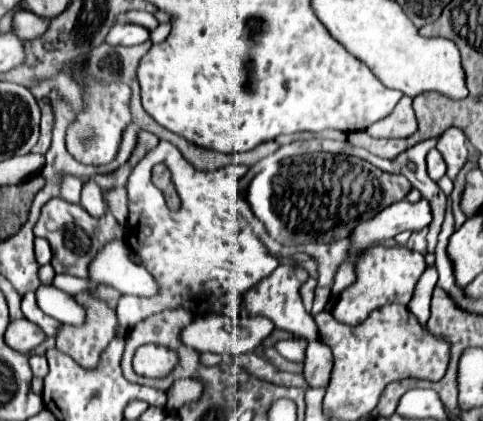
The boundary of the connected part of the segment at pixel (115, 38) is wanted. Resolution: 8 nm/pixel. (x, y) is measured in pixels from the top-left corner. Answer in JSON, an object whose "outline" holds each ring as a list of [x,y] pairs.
{"outline":[[[124,23],[124,25],[112,27],[112,31],[108,33],[106,43],[108,45],[126,45],[126,47],[130,47],[130,45],[140,45],[148,39],[150,39],[150,31],[146,27]]]}

